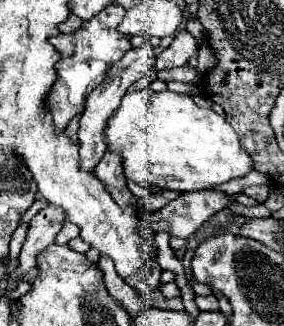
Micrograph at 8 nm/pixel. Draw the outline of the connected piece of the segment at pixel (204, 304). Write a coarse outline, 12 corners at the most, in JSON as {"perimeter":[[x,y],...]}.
{"perimeter":[[215,294],[195,296],[199,310],[219,310]]}

